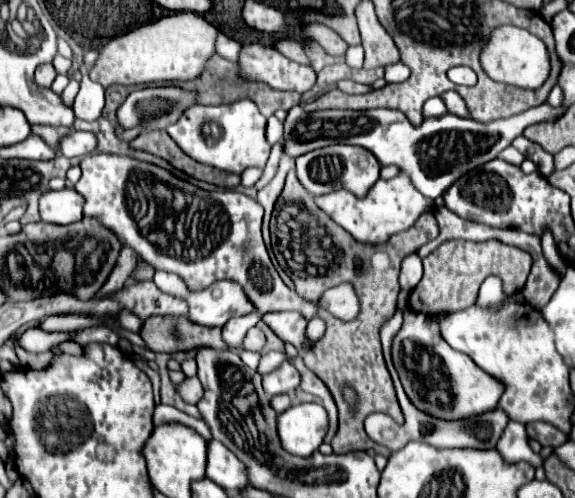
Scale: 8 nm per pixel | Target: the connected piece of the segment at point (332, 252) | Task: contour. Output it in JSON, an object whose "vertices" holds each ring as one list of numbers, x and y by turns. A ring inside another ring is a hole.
{"vertices":[[296,170,288,172,284,190,276,200,272,220,274,220,272,222,274,226,270,228,270,234,272,234,274,256,280,264,280,268,292,278,298,296,302,296,304,300,318,300,324,290,338,286,342,282,350,282,358,294,358,300,360,300,360,316,352,322,340,322,338,318,334,318,322,310,320,318,326,322,326,334,318,340,318,344,314,344,304,354,304,364,328,386,328,390,338,406,338,430,336,430,336,436,332,438,332,450,334,450,334,454,346,454,346,452,372,448,372,450,376,450,376,454,390,456,390,450,386,450,384,446,378,446,364,432,364,418,372,412,390,414,398,424,404,422,404,416,400,412,396,392,392,386,392,378,390,378,390,372,388,372,384,356,382,356,380,328,396,312,396,298,400,292,398,272,400,272,402,260,406,256,418,252,420,246,424,246,426,242,430,242,438,236,438,232,440,232,438,222,432,214,426,214,412,226,412,230,406,230,406,232,392,236,384,244,384,252,388,252,390,258,394,258,392,266,388,270,384,270,384,274,378,274,370,266,370,256,376,250,380,250,380,246,356,242,326,212,322,212,316,206,314,196,296,178],[344,382,352,384,360,396,360,410,354,412,354,416,352,416,352,412,346,412,346,402,342,400,342,394,340,394,340,386]]}

